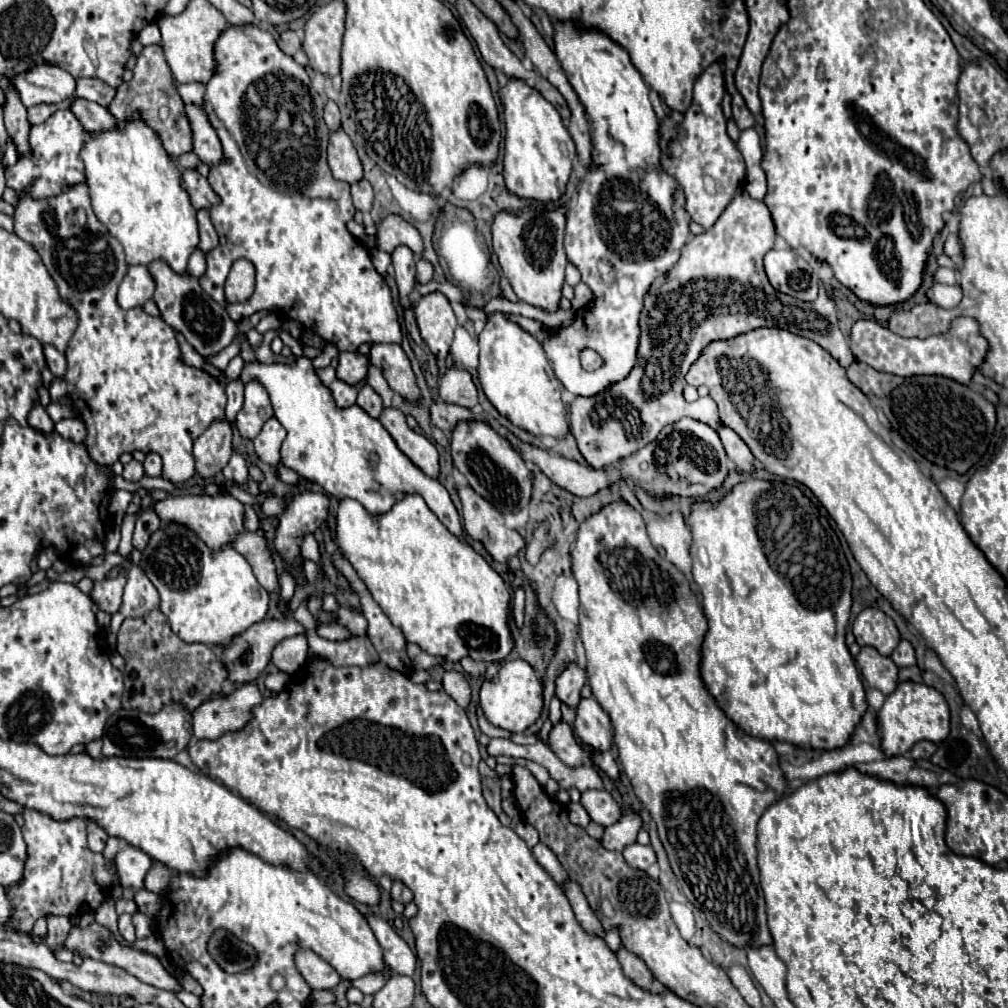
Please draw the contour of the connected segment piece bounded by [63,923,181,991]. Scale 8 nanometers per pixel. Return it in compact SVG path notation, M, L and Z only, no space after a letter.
M91 923L91 925L87 925L87 927L73 927L71 933L67 935L67 939L63 941L63 947L69 949L69 951L73 951L73 953L77 953L77 955L83 957L83 959L89 957L89 959L95 959L95 961L103 961L103 963L109 963L109 965L117 965L117 967L125 969L127 973L135 975L137 979L141 979L141 981L145 981L145 983L149 983L149 985L153 985L153 987L169 989L169 991L179 991L179 989L181 989L179 981L177 981L173 975L169 975L169 973L165 971L165 967L159 963L159 959L157 959L155 955L137 951L137 949L133 949L133 947L127 947L127 945L119 943L119 941L115 939L115 935L113 935L107 927L103 927L103 925L99 925L99 923Z

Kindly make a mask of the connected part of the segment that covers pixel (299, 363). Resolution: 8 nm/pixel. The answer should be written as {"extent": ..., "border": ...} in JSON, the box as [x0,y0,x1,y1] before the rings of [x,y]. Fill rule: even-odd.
{"extent":[241,357,463,537],"border":[[[297,357],[295,365],[245,365],[241,373],[243,384],[259,381],[271,397],[275,417],[287,429],[287,439],[281,447],[281,461],[295,469],[309,481],[319,483],[325,493],[341,499],[359,501],[371,515],[387,513],[405,495],[421,495],[427,507],[437,519],[457,537],[463,535],[459,513],[447,493],[447,489],[433,477],[425,475],[405,453],[397,449],[383,425],[369,417],[359,405],[349,409],[337,409],[331,393],[319,383],[311,359]],[[371,455],[377,455],[377,463],[371,465]]]}

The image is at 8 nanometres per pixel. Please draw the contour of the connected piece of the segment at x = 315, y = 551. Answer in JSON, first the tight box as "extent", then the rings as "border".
{"extent":[301,534,320,562],"border":[[[311,534],[311,537],[307,537],[307,539],[305,539],[304,537],[303,545],[301,546],[301,555],[303,555],[305,559],[307,559],[307,555],[303,553],[303,549],[305,549],[305,553],[313,555],[313,557],[317,559],[317,562],[320,560],[319,544],[313,534]]]}

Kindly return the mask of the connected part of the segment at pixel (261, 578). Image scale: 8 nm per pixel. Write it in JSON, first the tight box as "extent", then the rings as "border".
{"extent":[231,531,279,591],"border":[[[263,531],[239,533],[239,535],[235,535],[231,545],[233,545],[235,551],[239,551],[251,563],[257,581],[267,591],[279,591],[275,563],[273,563],[271,551],[267,549],[267,541],[265,541],[265,533]]]}

